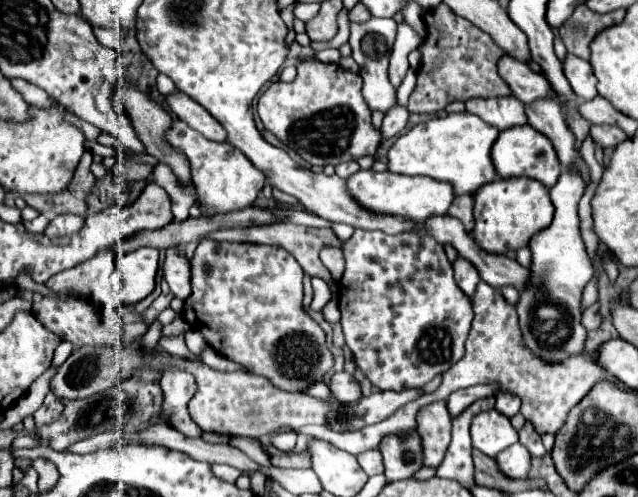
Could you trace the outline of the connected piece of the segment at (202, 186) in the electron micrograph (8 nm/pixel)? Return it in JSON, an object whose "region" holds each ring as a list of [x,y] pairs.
{"region":[[[174,118],[170,128],[166,130],[166,142],[180,154],[184,154],[190,162],[192,182],[198,196],[198,208],[202,216],[226,214],[234,210],[242,210],[254,204],[258,192],[264,188],[266,176],[256,170],[256,166],[232,144],[228,142],[212,142],[206,140],[202,134],[192,130],[186,122]]]}

